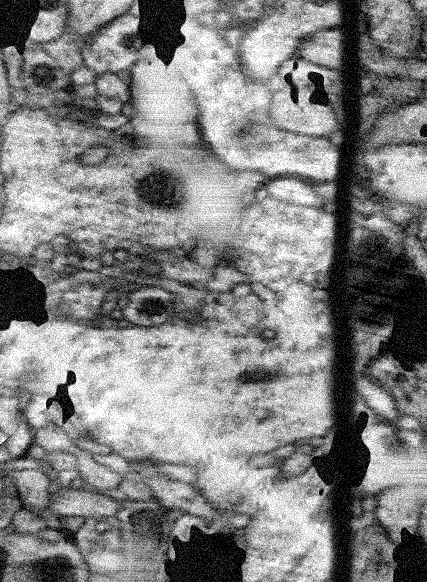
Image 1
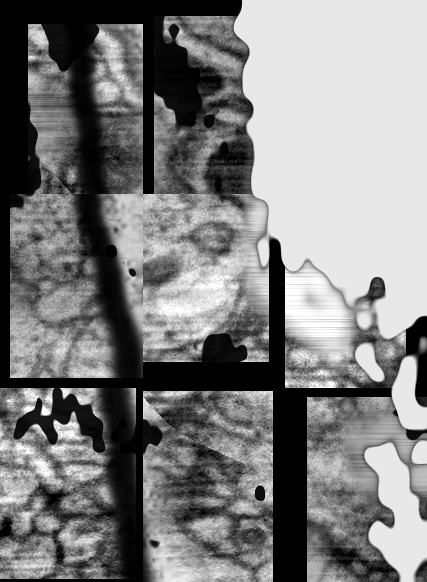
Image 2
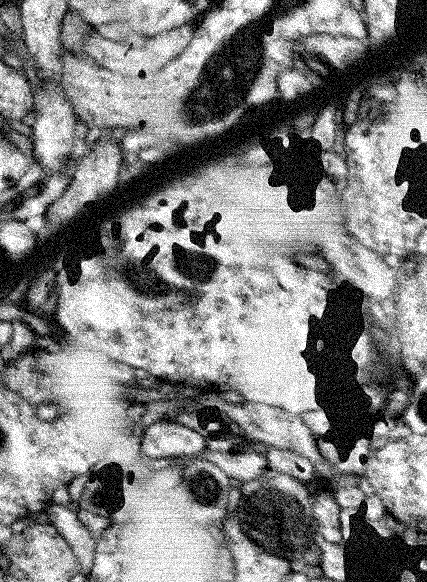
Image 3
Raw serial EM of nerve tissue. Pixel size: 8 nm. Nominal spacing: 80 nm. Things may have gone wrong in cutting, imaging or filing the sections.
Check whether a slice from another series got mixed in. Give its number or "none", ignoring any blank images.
none

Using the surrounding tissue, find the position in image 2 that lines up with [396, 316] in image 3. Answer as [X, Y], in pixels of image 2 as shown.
[43, 334]

